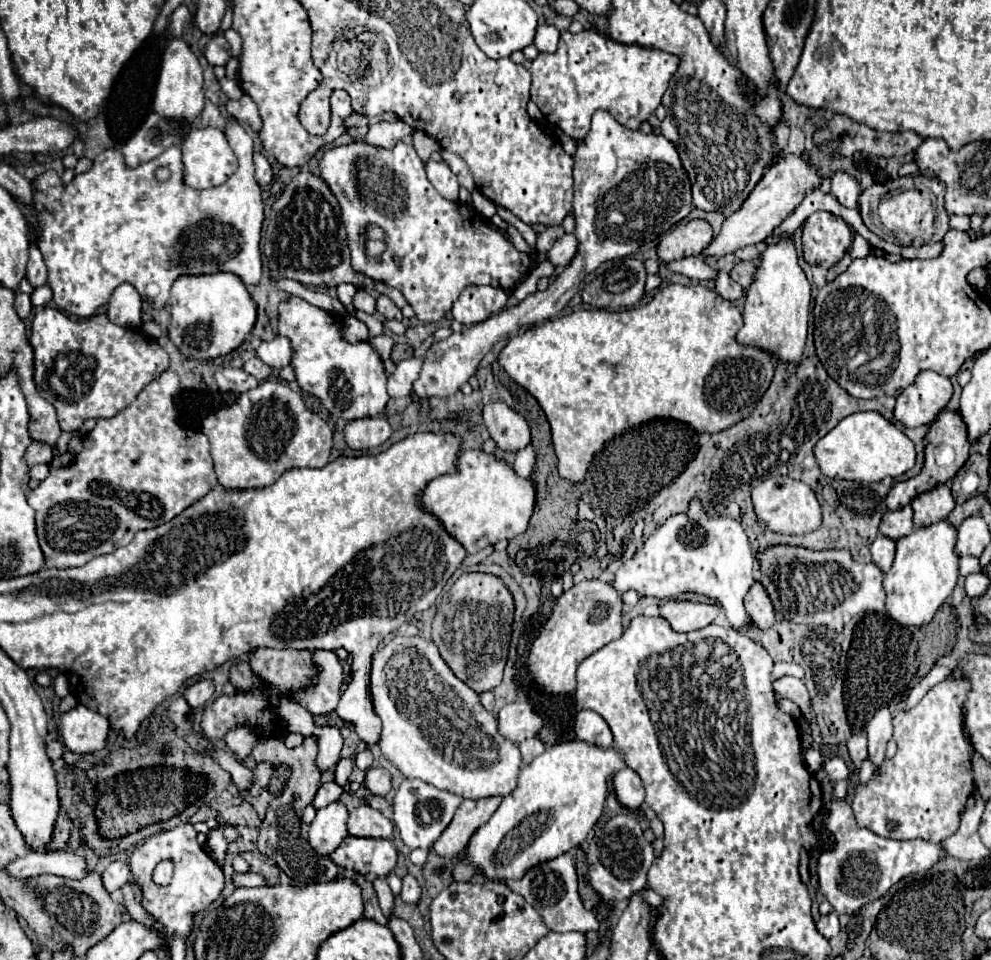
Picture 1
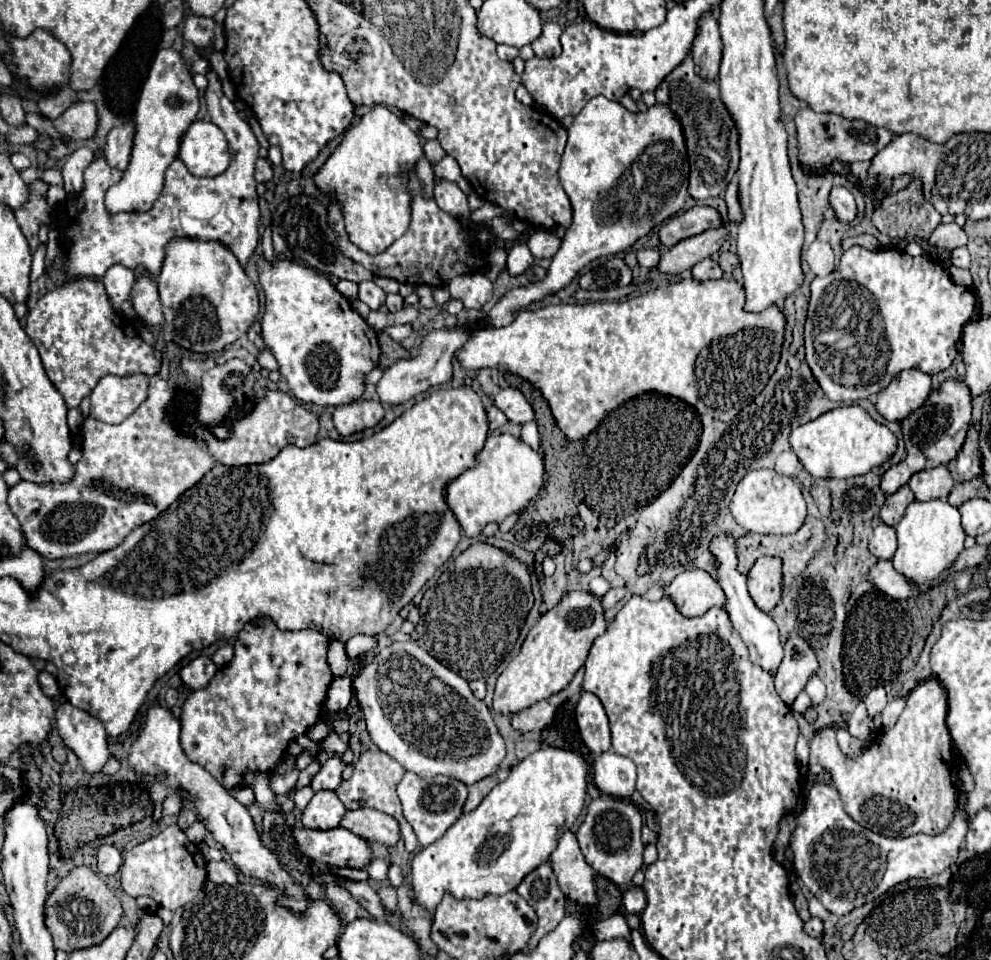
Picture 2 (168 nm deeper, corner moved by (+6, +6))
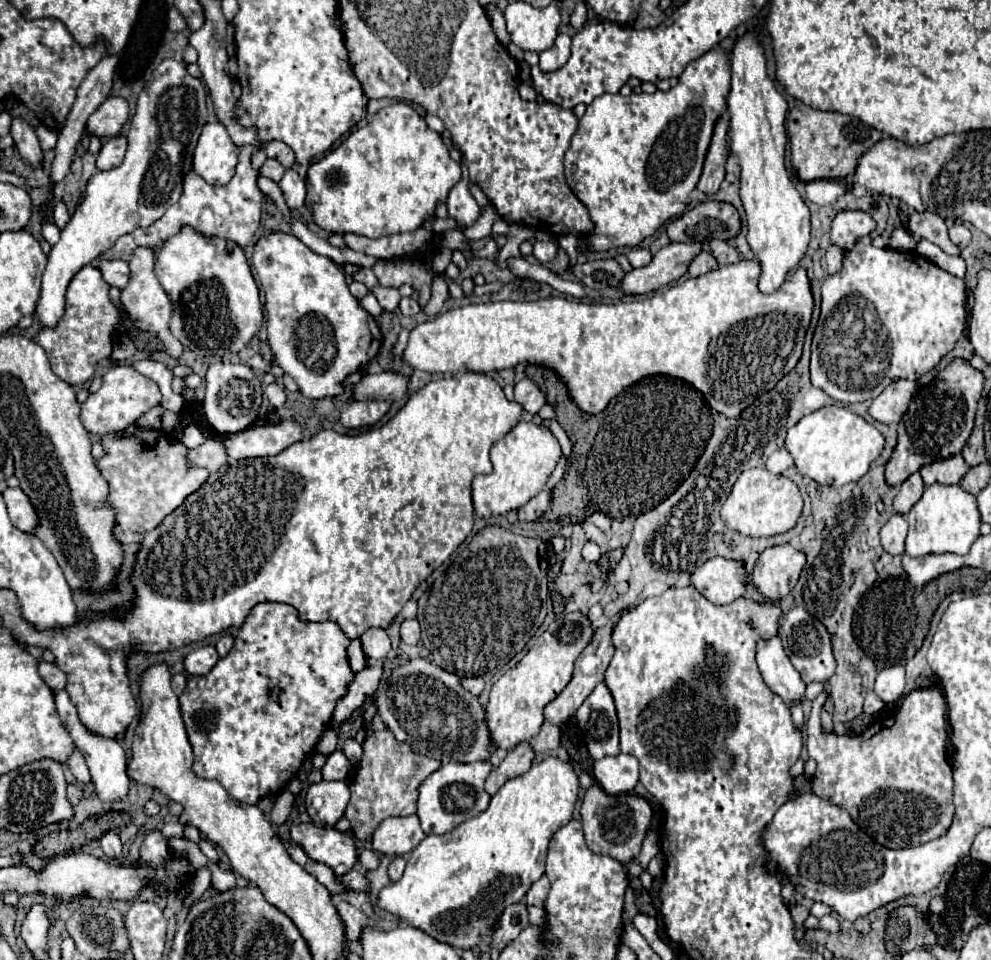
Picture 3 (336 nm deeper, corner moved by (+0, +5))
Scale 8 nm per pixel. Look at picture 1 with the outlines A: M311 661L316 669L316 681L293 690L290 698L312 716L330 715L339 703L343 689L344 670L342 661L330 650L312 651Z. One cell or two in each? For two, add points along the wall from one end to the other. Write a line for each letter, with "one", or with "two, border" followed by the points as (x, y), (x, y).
A: one

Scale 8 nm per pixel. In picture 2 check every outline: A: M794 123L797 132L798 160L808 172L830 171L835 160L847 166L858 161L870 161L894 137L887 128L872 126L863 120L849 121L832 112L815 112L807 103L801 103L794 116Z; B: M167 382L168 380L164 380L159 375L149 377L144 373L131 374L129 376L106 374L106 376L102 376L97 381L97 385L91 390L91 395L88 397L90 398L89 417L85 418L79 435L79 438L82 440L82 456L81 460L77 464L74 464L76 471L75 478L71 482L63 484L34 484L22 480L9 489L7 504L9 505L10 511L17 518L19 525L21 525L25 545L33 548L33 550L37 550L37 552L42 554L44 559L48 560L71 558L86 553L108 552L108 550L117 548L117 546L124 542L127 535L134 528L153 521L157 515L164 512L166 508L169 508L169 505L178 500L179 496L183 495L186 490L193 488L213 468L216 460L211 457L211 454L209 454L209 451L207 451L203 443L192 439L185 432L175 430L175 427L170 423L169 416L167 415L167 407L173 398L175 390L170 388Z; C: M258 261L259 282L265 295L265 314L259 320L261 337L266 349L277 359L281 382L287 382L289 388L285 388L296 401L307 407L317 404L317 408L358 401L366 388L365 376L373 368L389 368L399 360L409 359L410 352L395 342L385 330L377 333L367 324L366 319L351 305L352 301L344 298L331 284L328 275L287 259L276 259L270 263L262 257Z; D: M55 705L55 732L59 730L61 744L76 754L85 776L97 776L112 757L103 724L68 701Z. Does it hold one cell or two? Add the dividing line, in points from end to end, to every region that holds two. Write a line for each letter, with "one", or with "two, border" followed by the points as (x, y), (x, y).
A: one
B: two, border (150, 377), (144, 400), (118, 423), (106, 423), (89, 417)
C: two, border (378, 333), (379, 350), (378, 366)
D: one

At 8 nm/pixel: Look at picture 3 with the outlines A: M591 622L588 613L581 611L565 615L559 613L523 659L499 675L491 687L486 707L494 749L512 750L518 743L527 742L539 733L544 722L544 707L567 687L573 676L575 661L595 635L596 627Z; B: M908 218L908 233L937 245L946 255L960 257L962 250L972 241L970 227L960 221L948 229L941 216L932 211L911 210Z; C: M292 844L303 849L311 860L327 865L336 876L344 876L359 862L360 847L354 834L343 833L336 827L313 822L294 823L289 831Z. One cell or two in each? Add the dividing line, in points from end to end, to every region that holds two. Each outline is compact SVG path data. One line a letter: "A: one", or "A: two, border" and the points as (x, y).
A: one
B: two, border (948, 229), (947, 236), (962, 249)
C: one

